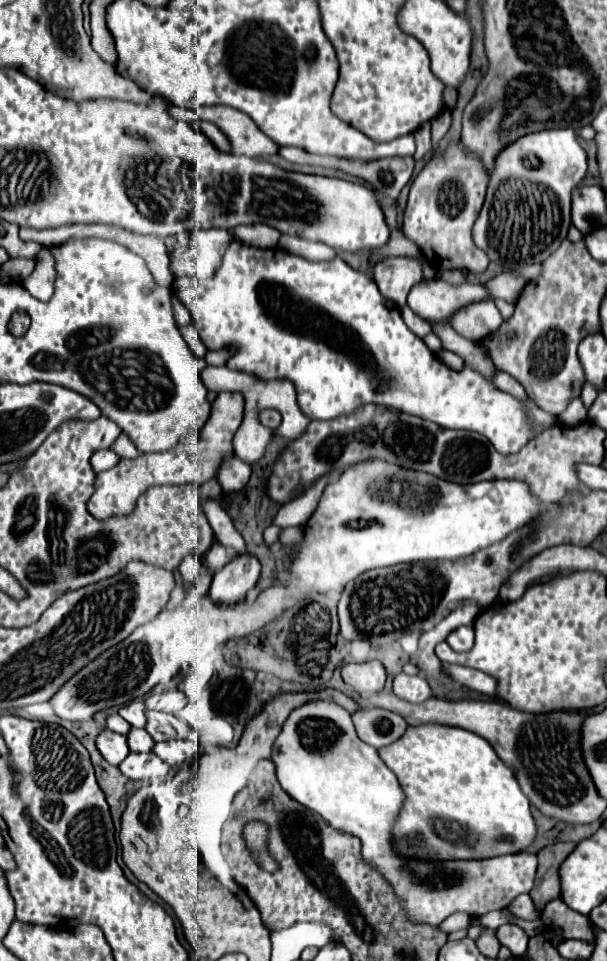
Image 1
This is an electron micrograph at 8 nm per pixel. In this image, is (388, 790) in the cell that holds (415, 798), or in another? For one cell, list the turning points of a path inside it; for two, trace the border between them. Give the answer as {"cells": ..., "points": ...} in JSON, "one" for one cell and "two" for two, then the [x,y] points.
{"cells":"two","points":[[377,749],[379,757],[396,775],[405,794],[403,808],[400,808],[399,816],[396,818],[395,825],[392,828],[391,845],[395,849]]}

